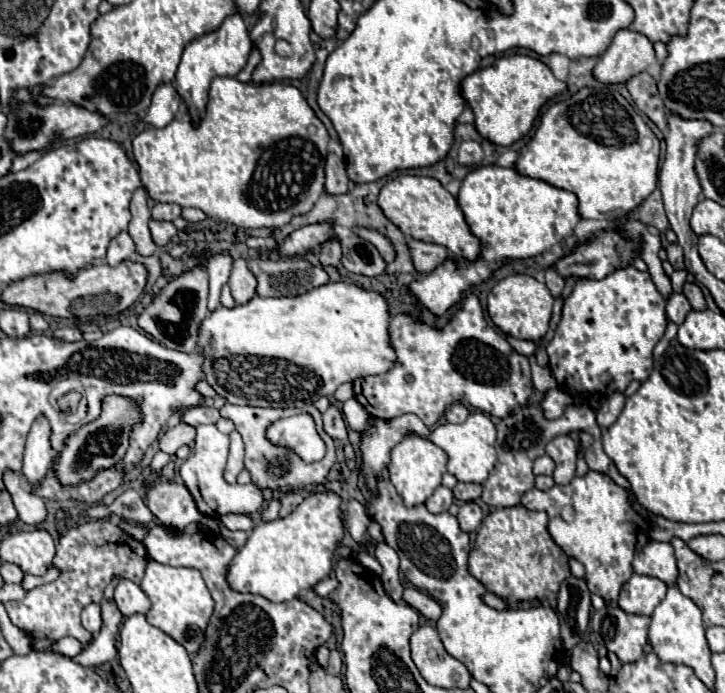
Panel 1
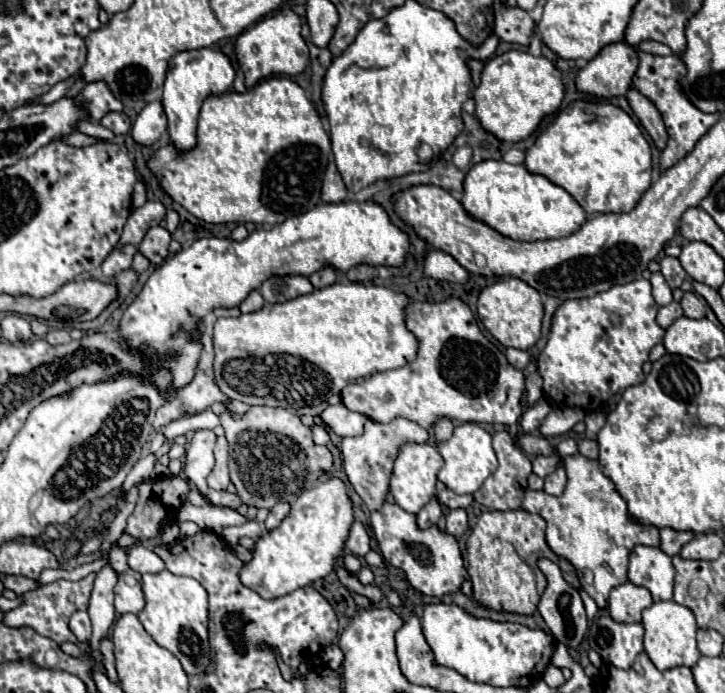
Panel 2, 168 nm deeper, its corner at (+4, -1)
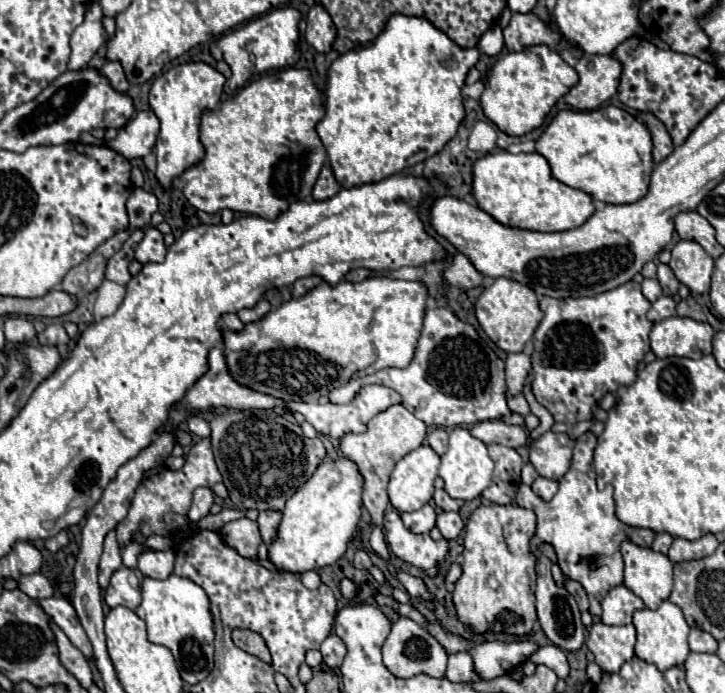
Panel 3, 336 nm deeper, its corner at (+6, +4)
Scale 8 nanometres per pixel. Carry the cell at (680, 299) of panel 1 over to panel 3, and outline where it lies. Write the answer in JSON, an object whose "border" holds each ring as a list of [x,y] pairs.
{"border":[[[660,296],[652,308],[648,310],[648,320],[650,322],[660,322],[670,316],[676,316],[676,302],[670,296]]]}

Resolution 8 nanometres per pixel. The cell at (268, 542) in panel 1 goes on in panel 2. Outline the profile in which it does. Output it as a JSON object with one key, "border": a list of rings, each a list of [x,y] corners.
{"border":[[[330,477],[324,483],[306,489],[296,499],[282,525],[274,531],[266,531],[256,541],[254,557],[242,567],[240,581],[246,587],[258,591],[264,599],[276,599],[300,587],[312,585],[314,581],[332,573],[352,523],[352,501],[342,479]]]}

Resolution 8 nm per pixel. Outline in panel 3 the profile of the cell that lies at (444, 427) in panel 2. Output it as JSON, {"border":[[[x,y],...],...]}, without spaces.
{"border":[[[428,428],[428,444],[442,456],[448,448],[448,432],[444,428]]]}

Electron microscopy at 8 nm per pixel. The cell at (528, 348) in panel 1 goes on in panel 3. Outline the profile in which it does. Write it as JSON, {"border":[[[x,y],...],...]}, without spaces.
{"border":[[[524,352],[508,354],[506,358],[506,386],[508,386],[508,396],[516,396],[522,392],[526,374],[530,370],[530,356]]]}

